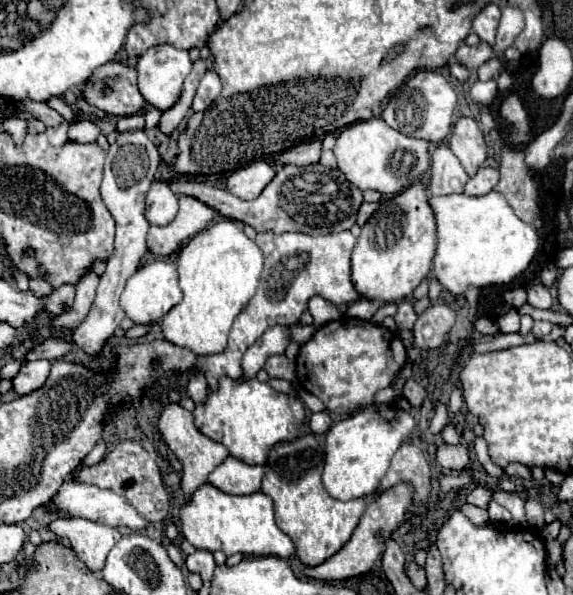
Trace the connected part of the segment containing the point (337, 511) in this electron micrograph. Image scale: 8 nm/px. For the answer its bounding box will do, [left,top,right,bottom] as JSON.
[261,435,367,567]

